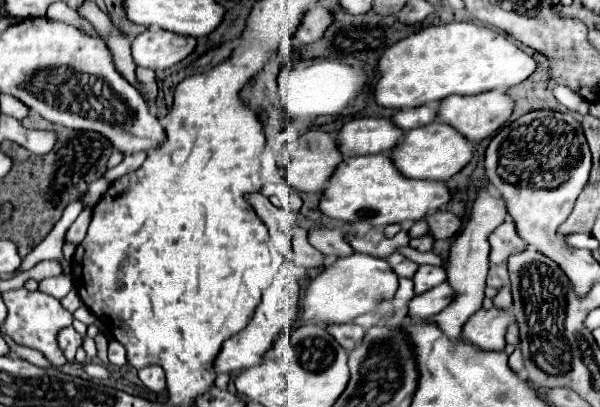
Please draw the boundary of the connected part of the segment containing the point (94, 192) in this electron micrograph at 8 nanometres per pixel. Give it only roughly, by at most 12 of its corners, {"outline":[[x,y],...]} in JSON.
{"outline":[[100,178],[90,184],[86,202],[90,208],[102,198],[110,182]]}

